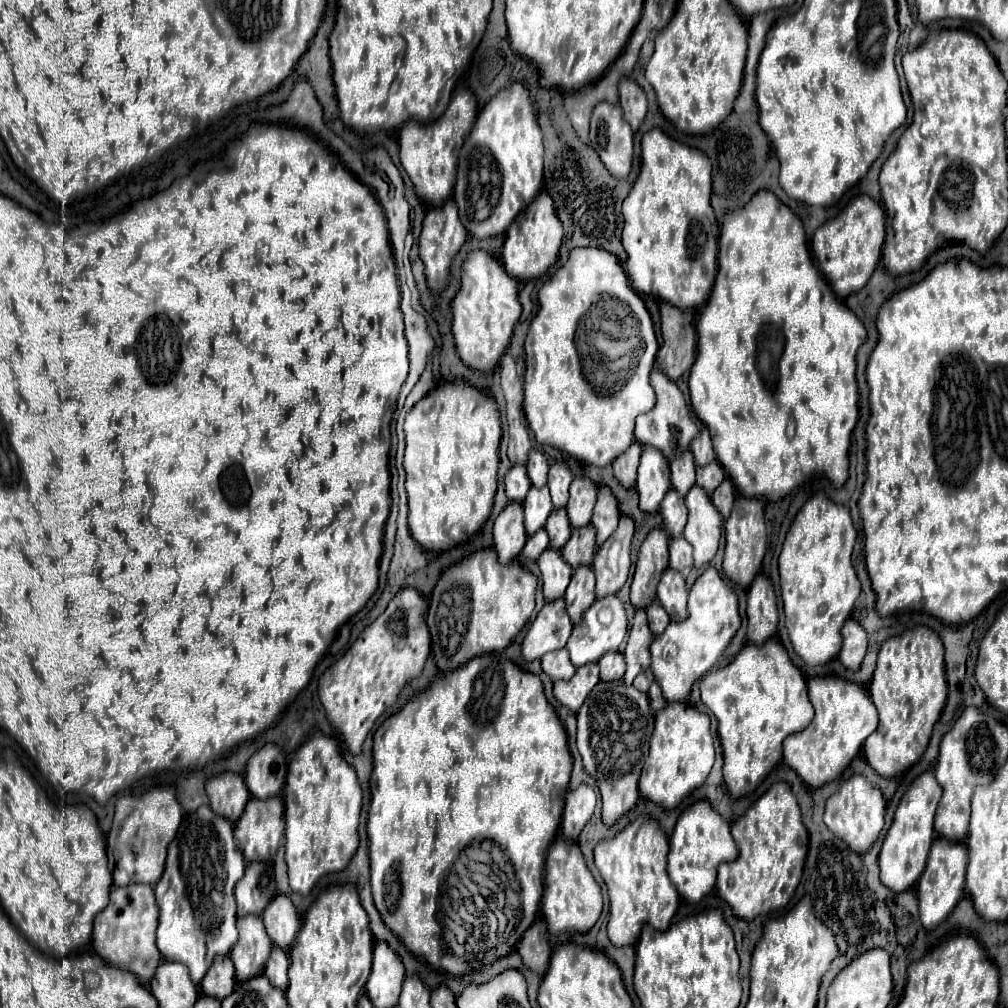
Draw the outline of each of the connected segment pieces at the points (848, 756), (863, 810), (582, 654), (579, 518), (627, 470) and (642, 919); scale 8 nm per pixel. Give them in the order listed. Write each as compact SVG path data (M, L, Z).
M837 676L809 678L807 688L809 700L815 708L815 718L805 730L783 740L783 760L803 778L805 784L819 788L835 780L855 758L867 736L877 726L877 710L859 684Z
M855 774L845 780L839 790L827 800L825 824L837 838L845 840L853 850L867 852L885 826L885 798L879 788L867 782L865 776Z
M607 596L607 598L595 600L593 606L589 610L585 610L581 622L573 626L573 632L569 636L567 650L569 650L573 666L579 668L587 662L597 662L603 654L617 650L627 634L627 626L629 626L629 622L625 616L625 608L617 596Z
M575 476L569 490L569 502L567 502L567 518L571 526L581 528L591 522L591 512L595 506L597 496L597 484L591 482L587 476Z
M633 442L627 452L623 452L615 462L613 462L613 472L615 478L625 486L631 488L635 484L637 478L637 466L639 466L639 454L641 454L641 446L637 442Z
M647 816L637 818L633 824L629 824L623 832L615 834L613 838L601 840L595 846L595 866L601 872L607 890L609 890L609 924L607 934L615 946L635 944L639 938L639 930L643 924L651 924L657 930L665 930L679 906L679 894L671 880L667 878L667 854L669 854L669 838L659 828L657 820L649 820Z

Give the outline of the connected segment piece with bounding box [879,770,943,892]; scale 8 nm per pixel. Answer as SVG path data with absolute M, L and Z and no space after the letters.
M927 770L911 782L909 790L901 798L901 802L895 810L893 824L887 830L881 852L879 852L881 882L891 892L905 892L919 880L919 874L923 872L925 862L927 862L931 842L935 838L933 818L935 818L935 810L937 810L937 804L941 800L941 794L943 794L943 790L941 790L939 782L935 780L935 774L931 770Z

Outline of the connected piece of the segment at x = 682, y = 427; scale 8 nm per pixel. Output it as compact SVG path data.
M657 368L651 370L651 386L657 394L657 404L653 406L653 410L649 410L647 414L641 414L635 422L635 438L639 444L647 444L647 446L655 446L657 450L663 452L665 458L675 458L677 450L679 454L683 450L689 450L691 440L695 438L695 434L699 434L697 424L689 418L689 408L685 404L685 398L681 394L681 390L677 388L675 382L667 380L667 376L663 372L659 372Z

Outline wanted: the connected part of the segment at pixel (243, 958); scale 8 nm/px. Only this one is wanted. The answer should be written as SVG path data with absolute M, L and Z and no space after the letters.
M251 914L237 918L237 930L239 930L239 940L231 948L229 958L235 964L237 980L245 982L247 978L253 978L255 974L263 972L267 954L271 952L273 944L269 942L261 916Z

